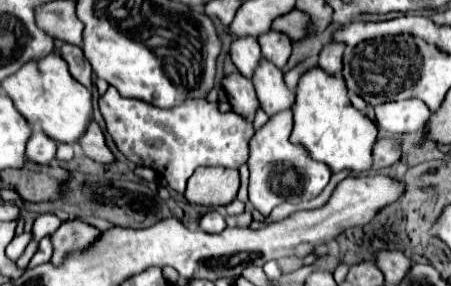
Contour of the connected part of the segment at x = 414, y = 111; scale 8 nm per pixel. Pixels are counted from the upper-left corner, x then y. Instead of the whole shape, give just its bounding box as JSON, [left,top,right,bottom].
[376,100,430,134]

